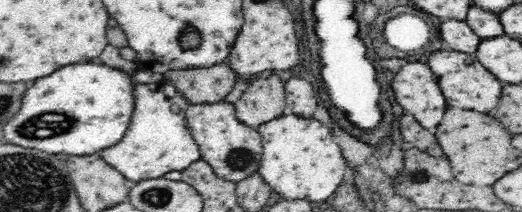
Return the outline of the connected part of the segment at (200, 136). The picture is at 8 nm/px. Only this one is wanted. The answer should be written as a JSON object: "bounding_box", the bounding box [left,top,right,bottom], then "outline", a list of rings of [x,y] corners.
{"bounding_box":[186,101,262,183],"outline":[[[221,101],[212,104],[189,105],[186,109],[188,128],[197,142],[200,158],[205,160],[215,176],[230,183],[239,183],[258,173],[262,158],[261,136],[257,129],[239,122],[233,103]]]}

